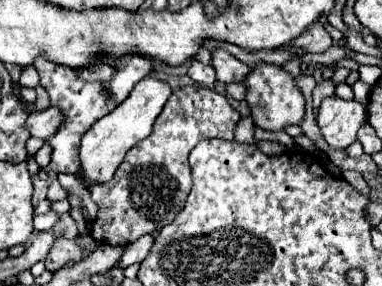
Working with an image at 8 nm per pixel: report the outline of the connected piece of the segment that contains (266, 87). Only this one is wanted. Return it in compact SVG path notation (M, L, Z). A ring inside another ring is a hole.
M260 61L254 67L250 67L244 85L246 85L246 103L252 111L256 127L264 131L284 131L288 125L300 125L304 121L306 99L296 85L296 77L288 73L284 67Z

